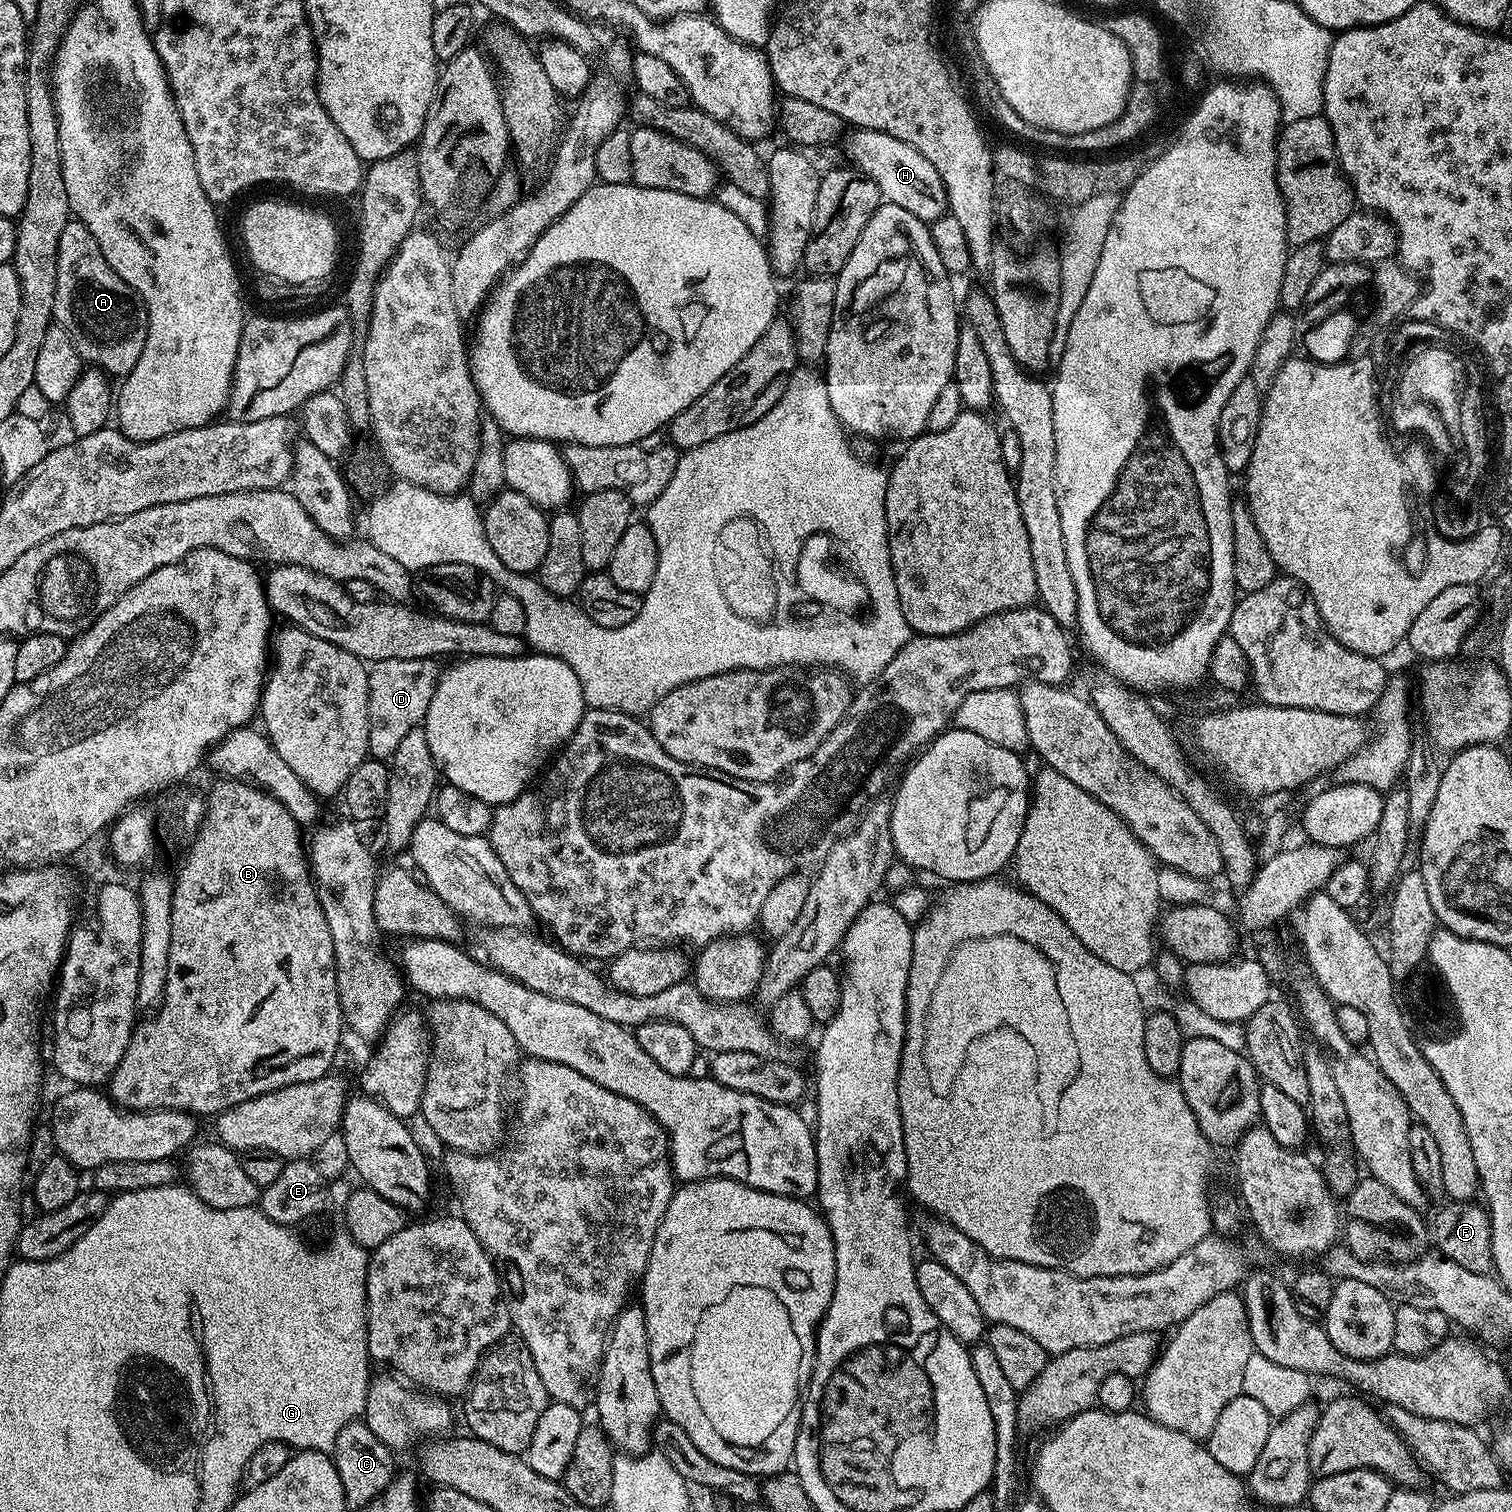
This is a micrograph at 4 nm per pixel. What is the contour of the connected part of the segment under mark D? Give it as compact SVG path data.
M386 658L371 665L370 682L370 738L368 751L375 759L387 761L398 750L402 738L410 730L421 727L428 712L430 700L434 698L436 683L442 675L442 668L435 659Z

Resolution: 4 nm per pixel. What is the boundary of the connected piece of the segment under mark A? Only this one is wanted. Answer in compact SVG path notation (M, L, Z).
M75 218L69 219L62 238L58 238L58 278L52 315L58 327L70 334L70 342L74 342L74 350L85 365L99 368L112 378L128 376L138 366L148 333L144 301L110 270L110 262L106 262L94 234Z

